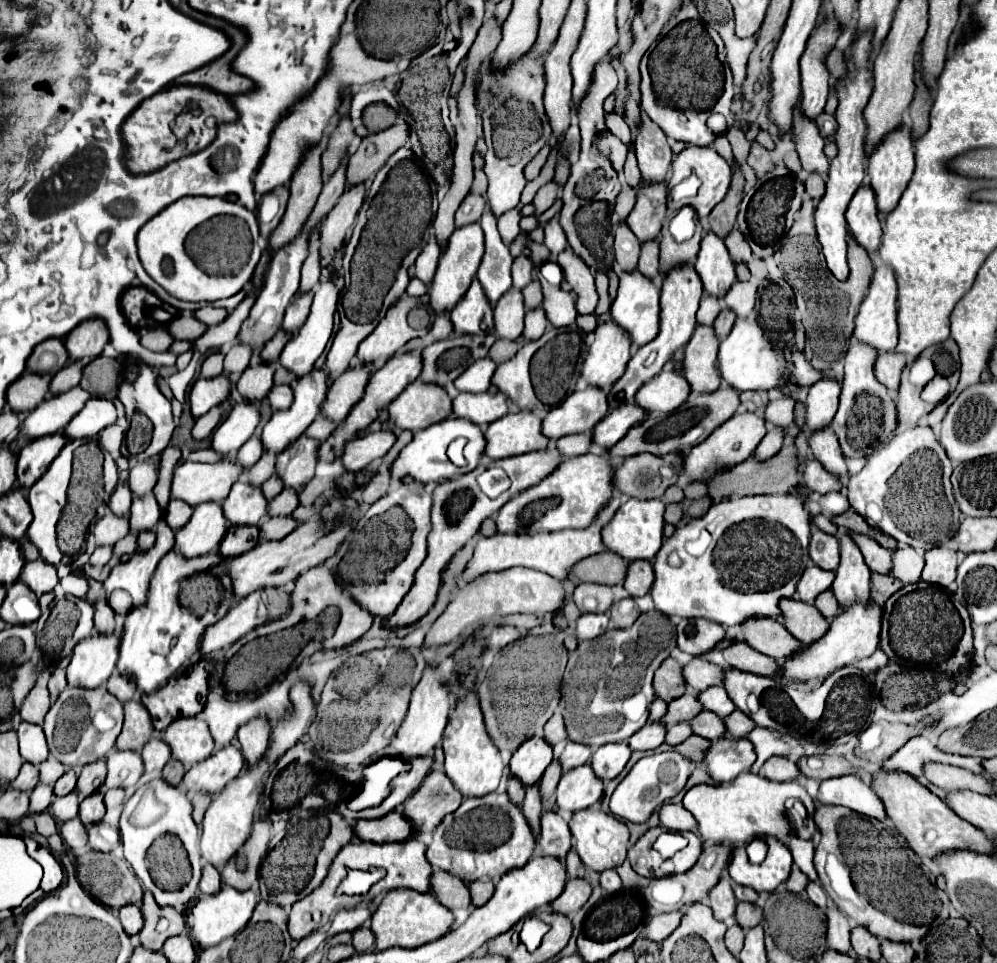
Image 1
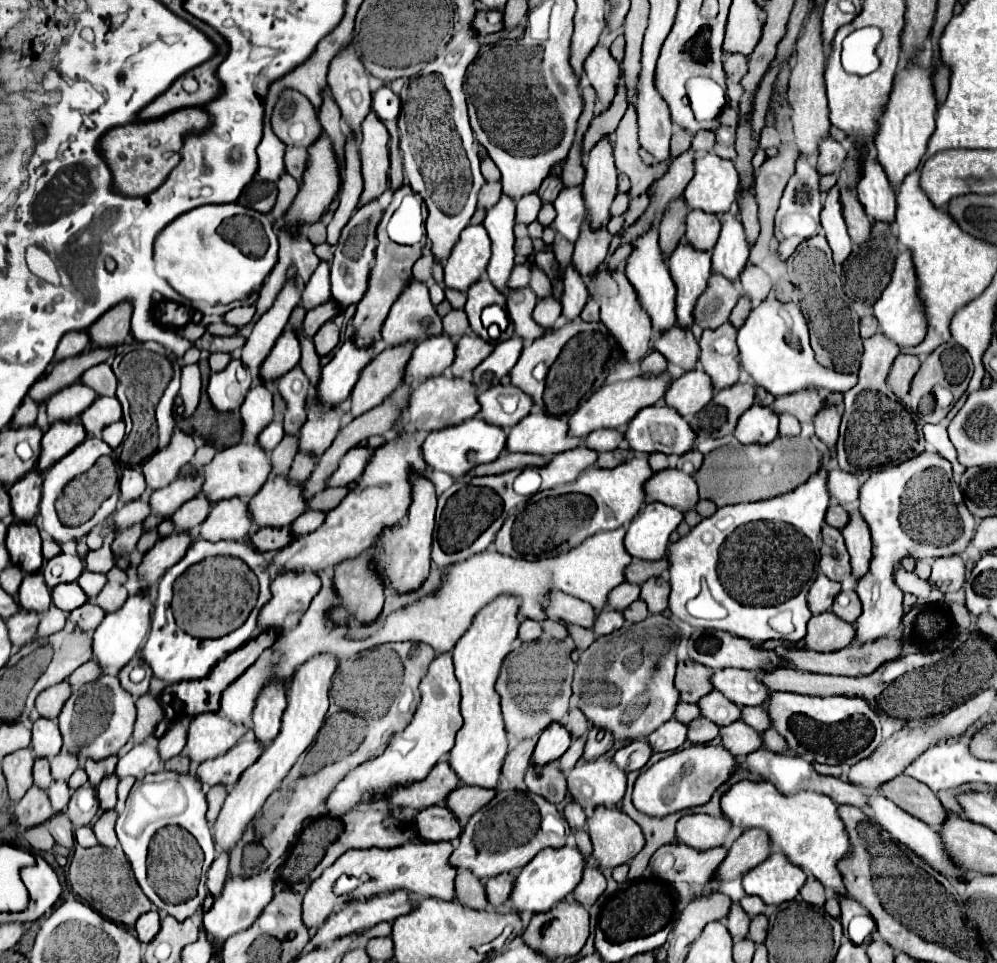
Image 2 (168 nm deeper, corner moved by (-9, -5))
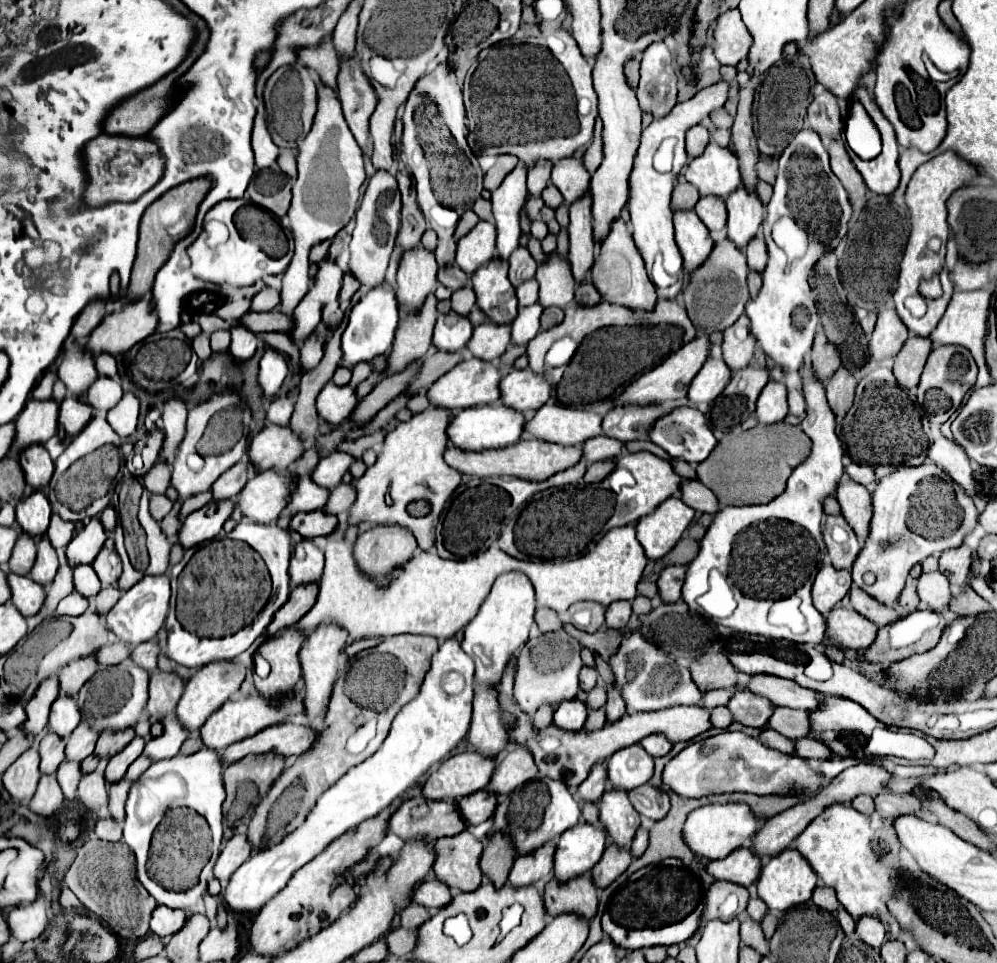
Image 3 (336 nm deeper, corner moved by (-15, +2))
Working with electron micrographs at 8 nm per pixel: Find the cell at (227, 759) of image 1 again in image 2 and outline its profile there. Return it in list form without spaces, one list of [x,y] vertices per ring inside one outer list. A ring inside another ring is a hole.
[[[239,742],[229,752],[205,760],[197,768],[197,780],[203,784],[203,788],[211,788],[217,784],[223,784],[225,788],[233,788],[239,780],[241,772],[249,768],[257,758],[261,756],[263,746],[259,742]]]

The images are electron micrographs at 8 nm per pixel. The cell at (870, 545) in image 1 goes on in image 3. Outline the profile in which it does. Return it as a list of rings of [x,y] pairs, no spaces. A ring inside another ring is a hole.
[[[935,571],[935,573],[923,573],[917,579],[917,591],[919,591],[921,601],[925,601],[929,605],[929,609],[933,609],[933,611],[947,609],[947,605],[951,601],[949,581],[939,571]]]

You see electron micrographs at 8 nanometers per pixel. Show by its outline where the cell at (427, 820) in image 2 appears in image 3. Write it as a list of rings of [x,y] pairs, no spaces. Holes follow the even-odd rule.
[[[487,789],[467,795],[459,801],[459,809],[463,811],[463,817],[467,817],[469,825],[477,825],[491,819],[495,813],[495,807],[497,807],[497,795]]]

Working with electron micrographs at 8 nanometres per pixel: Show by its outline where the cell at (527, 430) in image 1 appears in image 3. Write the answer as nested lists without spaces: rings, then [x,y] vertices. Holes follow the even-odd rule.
[[[547,403],[531,421],[527,421],[525,431],[537,439],[559,445],[583,445],[587,439],[603,433],[601,421],[603,415],[595,411]]]

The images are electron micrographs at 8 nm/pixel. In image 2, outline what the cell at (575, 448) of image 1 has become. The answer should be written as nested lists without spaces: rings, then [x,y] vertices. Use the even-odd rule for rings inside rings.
[[[595,430],[593,434],[589,434],[585,438],[583,446],[601,454],[601,452],[615,450],[621,442],[623,442],[623,438],[621,438],[621,432],[617,432],[617,430]]]

